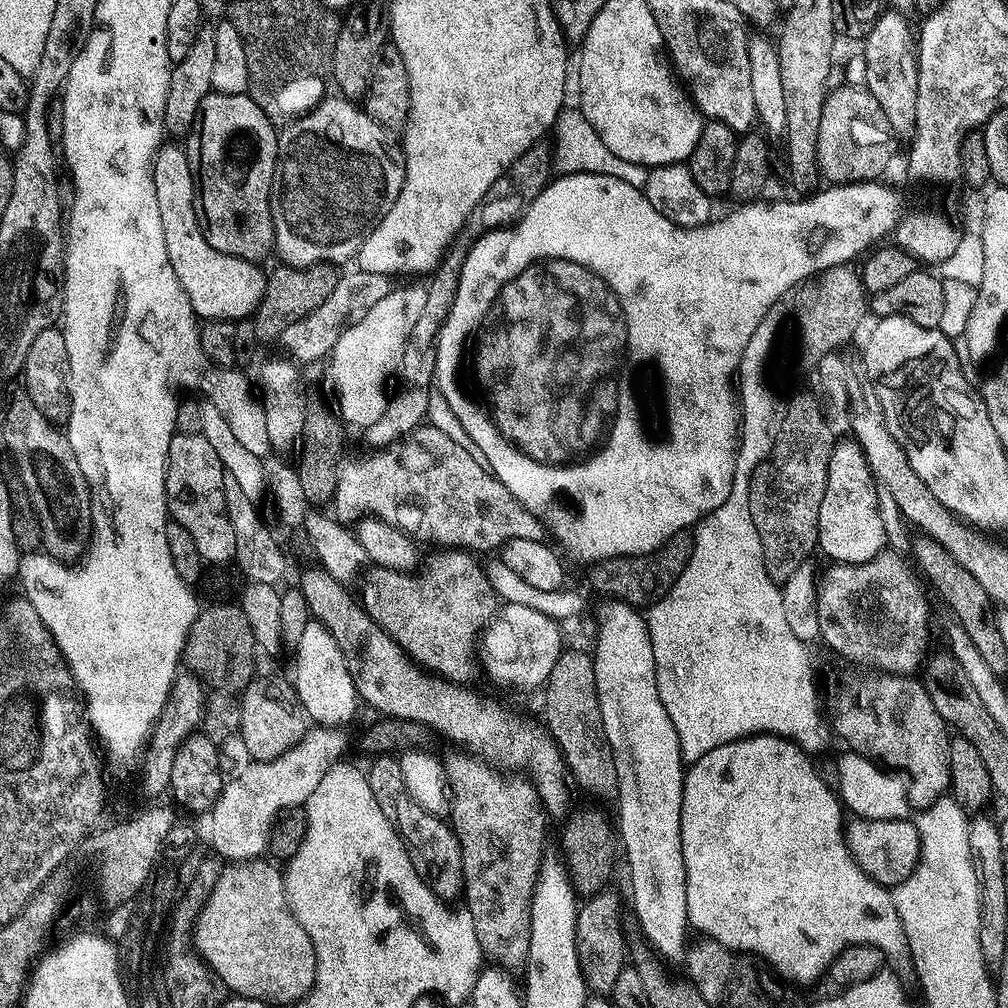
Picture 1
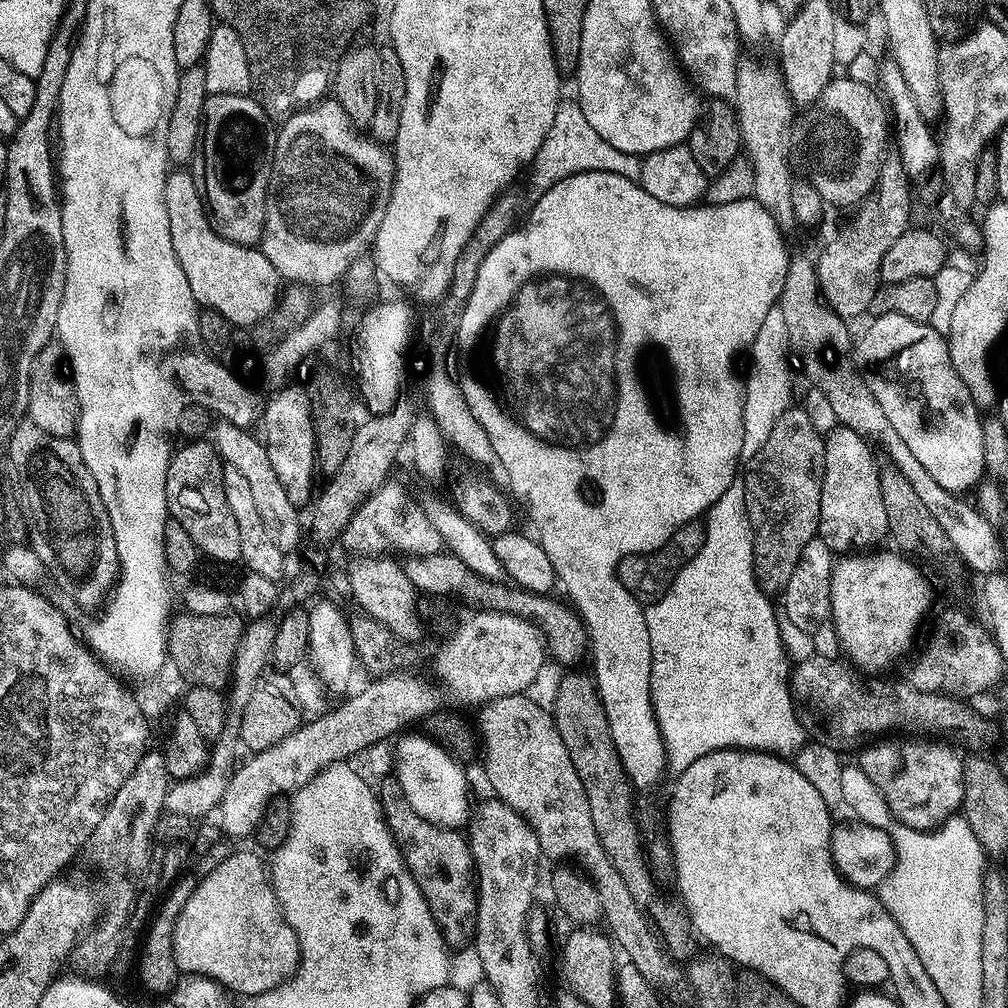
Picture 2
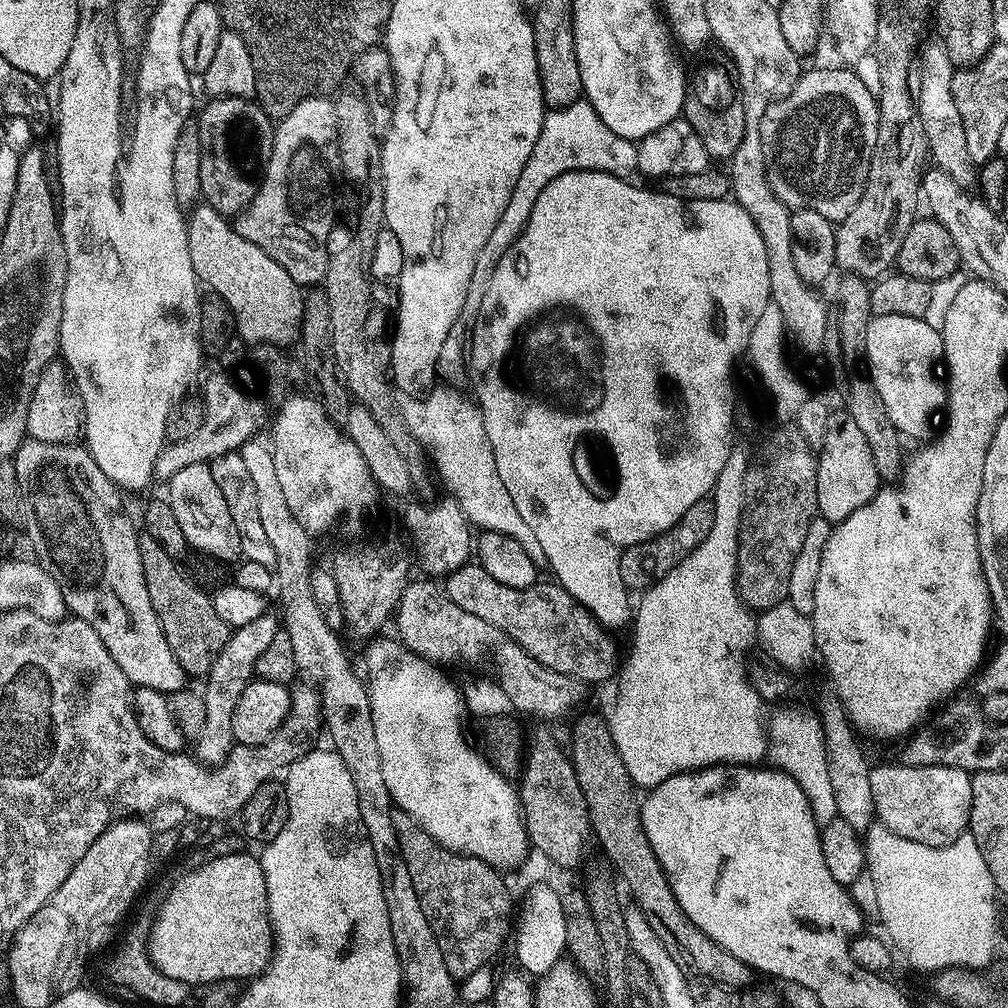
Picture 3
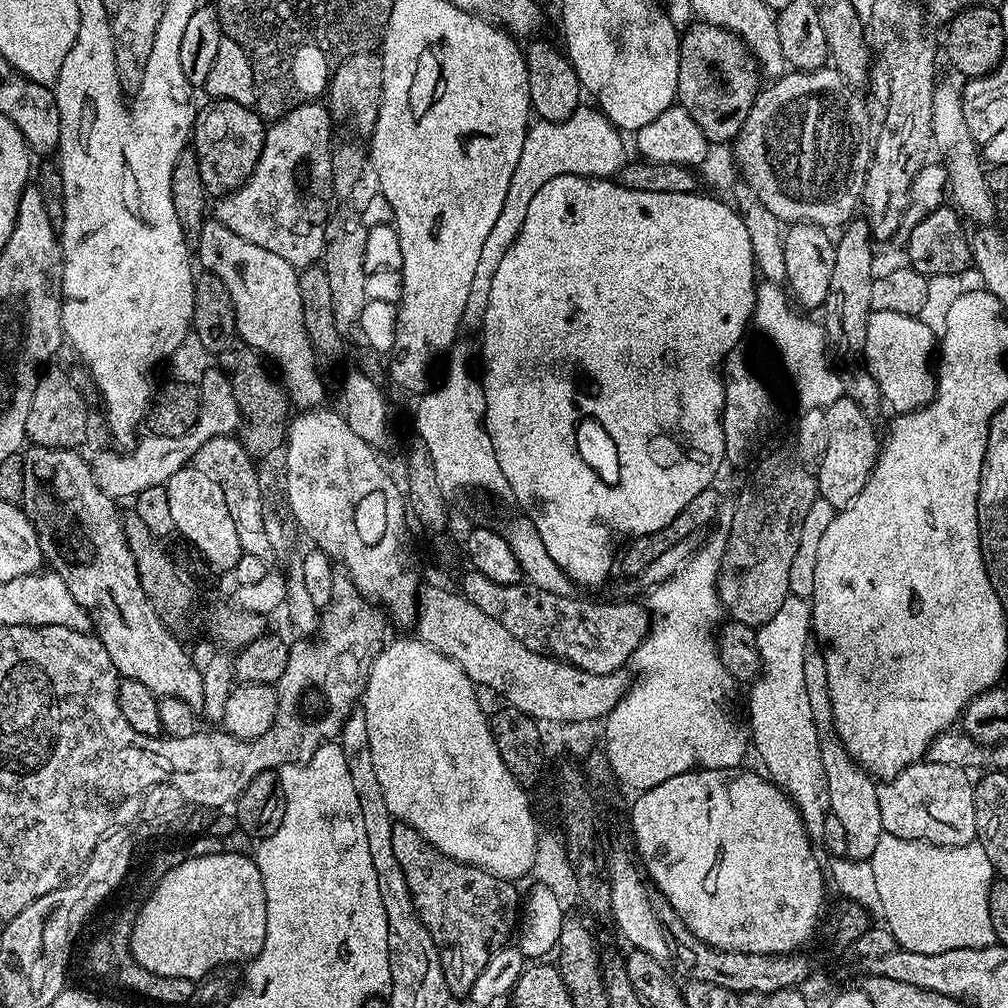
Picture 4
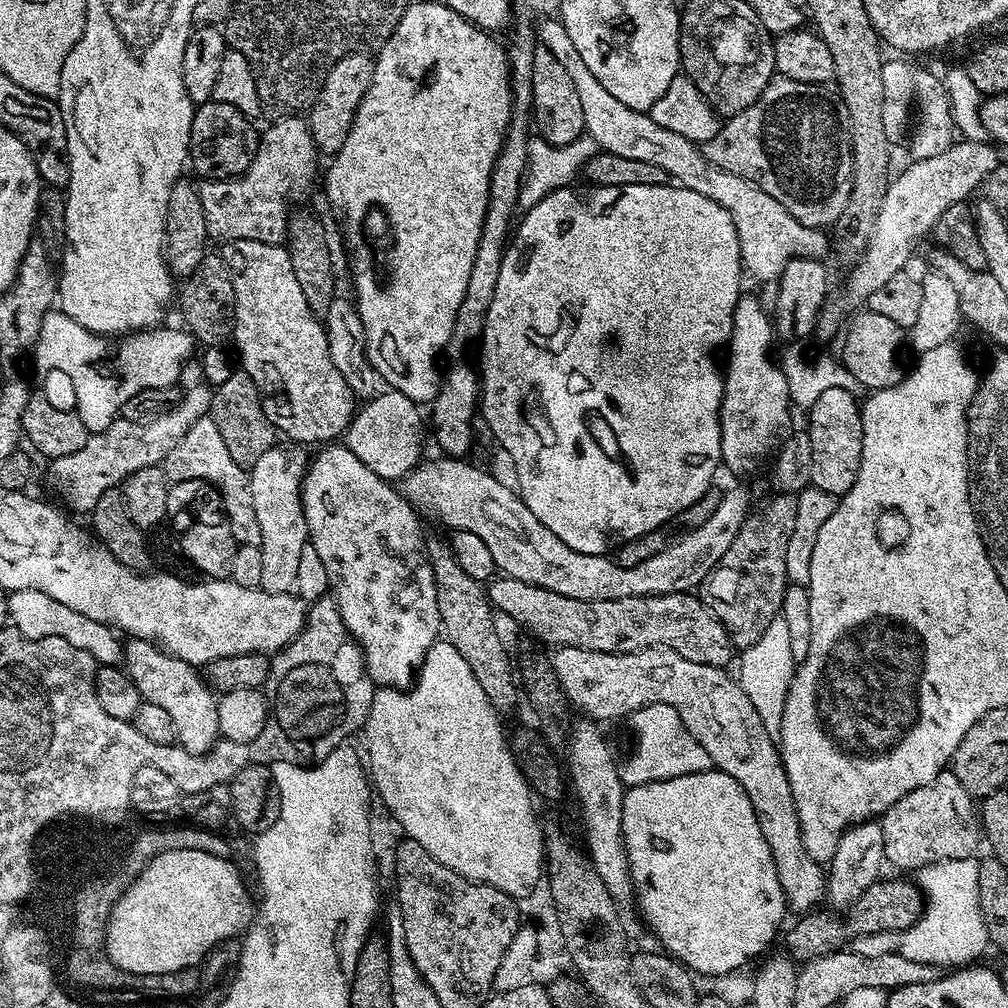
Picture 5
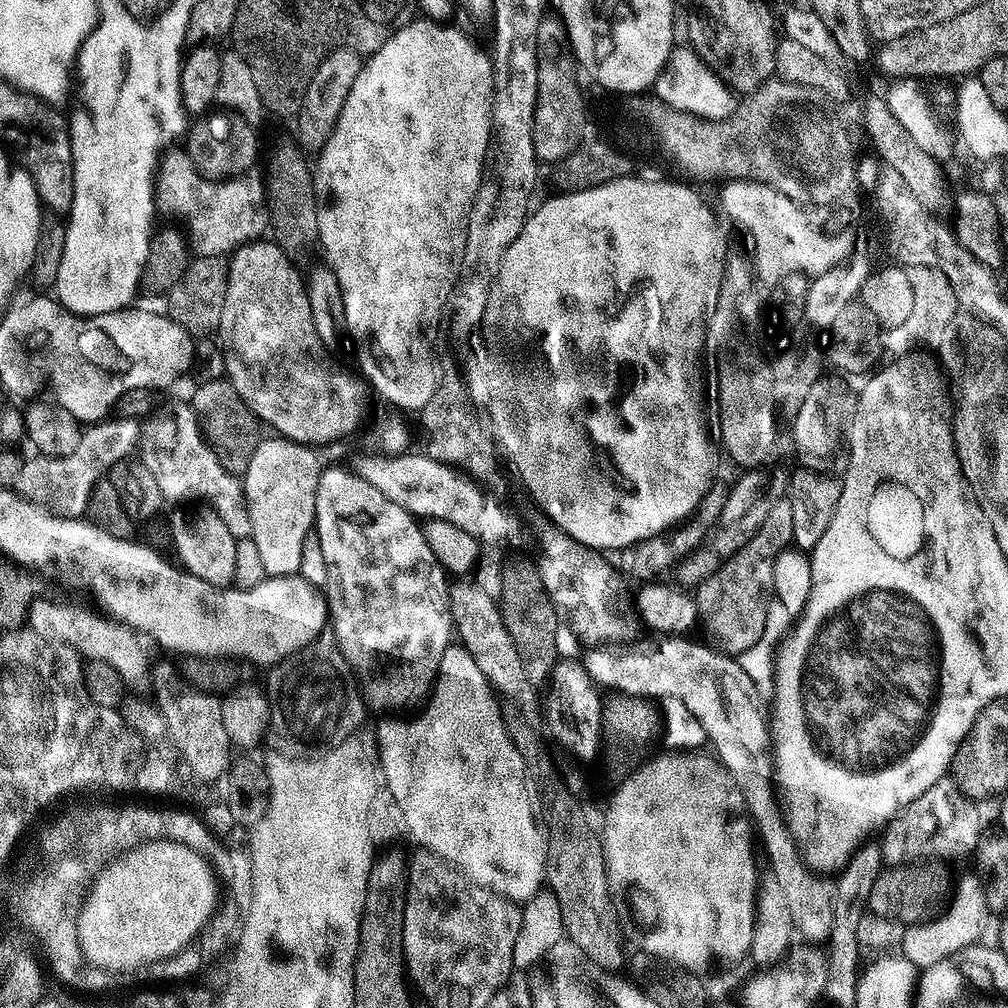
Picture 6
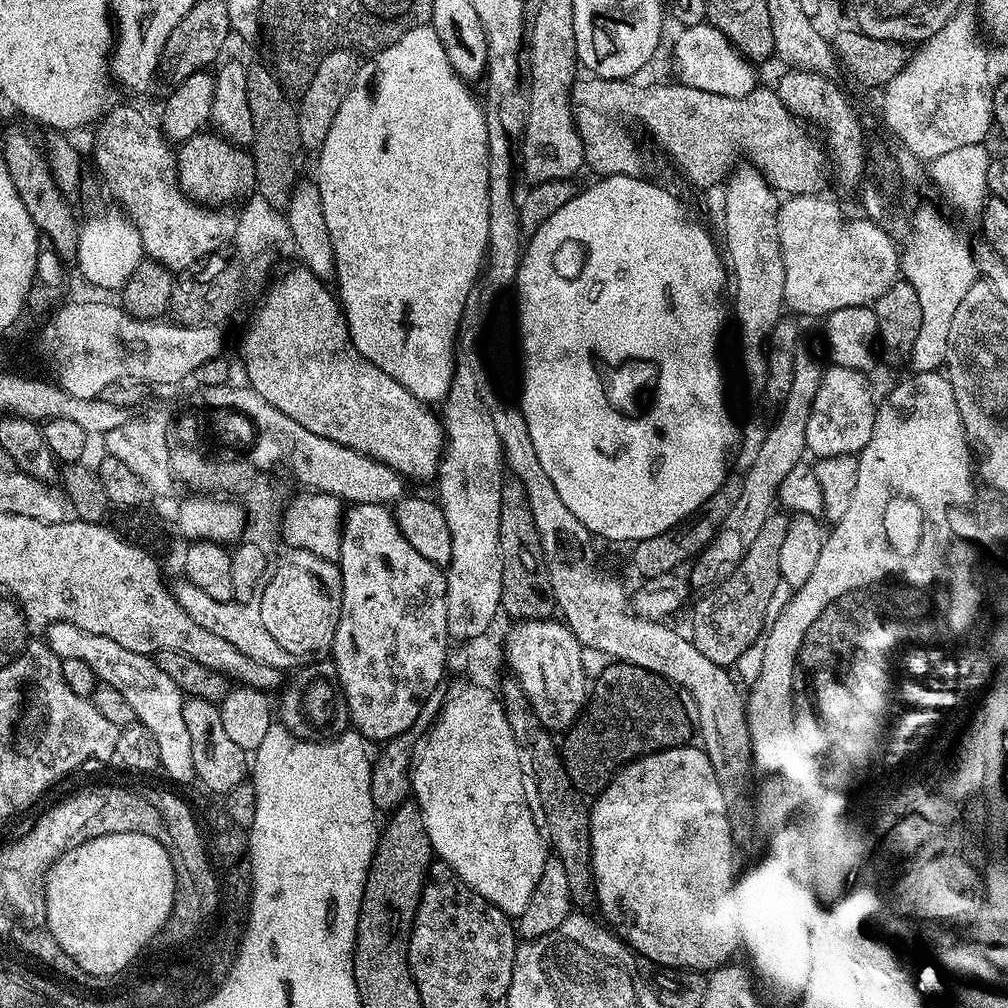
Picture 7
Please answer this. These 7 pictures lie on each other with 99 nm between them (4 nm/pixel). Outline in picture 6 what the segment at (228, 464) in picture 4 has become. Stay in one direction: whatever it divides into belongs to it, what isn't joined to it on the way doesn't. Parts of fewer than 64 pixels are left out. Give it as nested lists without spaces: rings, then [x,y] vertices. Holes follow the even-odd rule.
[[[172,412],[156,415],[149,415],[143,421],[138,436],[138,452],[150,474],[158,478],[158,490],[162,490],[165,501],[203,502],[215,510],[222,522],[226,522],[230,534],[234,534],[237,540],[251,536],[250,514],[241,477],[226,471],[225,461],[216,457],[217,449],[211,444],[212,449],[200,437],[199,427],[196,429],[188,420],[176,421]]]

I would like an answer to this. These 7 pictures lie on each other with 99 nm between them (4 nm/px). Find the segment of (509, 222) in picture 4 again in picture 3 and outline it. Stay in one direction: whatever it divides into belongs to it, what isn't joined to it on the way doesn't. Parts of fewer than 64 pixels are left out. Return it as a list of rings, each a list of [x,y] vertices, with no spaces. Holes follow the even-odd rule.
[[[581,98],[570,106],[545,111],[542,134],[538,134],[538,142],[534,142],[534,150],[530,150],[530,158],[526,158],[526,166],[522,166],[522,174],[514,185],[514,194],[510,202],[506,202],[506,210],[502,210],[502,218],[498,218],[498,226],[494,226],[490,238],[486,238],[482,251],[474,262],[474,274],[470,278],[470,290],[466,290],[466,302],[462,306],[462,314],[458,314],[454,322],[456,328],[450,326],[450,334],[446,334],[446,342],[442,342],[442,354],[460,352],[460,348],[464,348],[464,332],[470,331],[468,324],[472,326],[476,324],[472,316],[478,318],[482,298],[486,298],[486,286],[490,286],[490,278],[498,262],[502,262],[502,258],[523,234],[526,222],[534,210],[534,202],[538,202],[538,194],[542,194],[542,190],[546,190],[546,186],[554,182],[554,178],[571,172],[604,172],[607,176],[628,180],[637,175],[637,166],[636,144],[608,129],[588,100]]]

